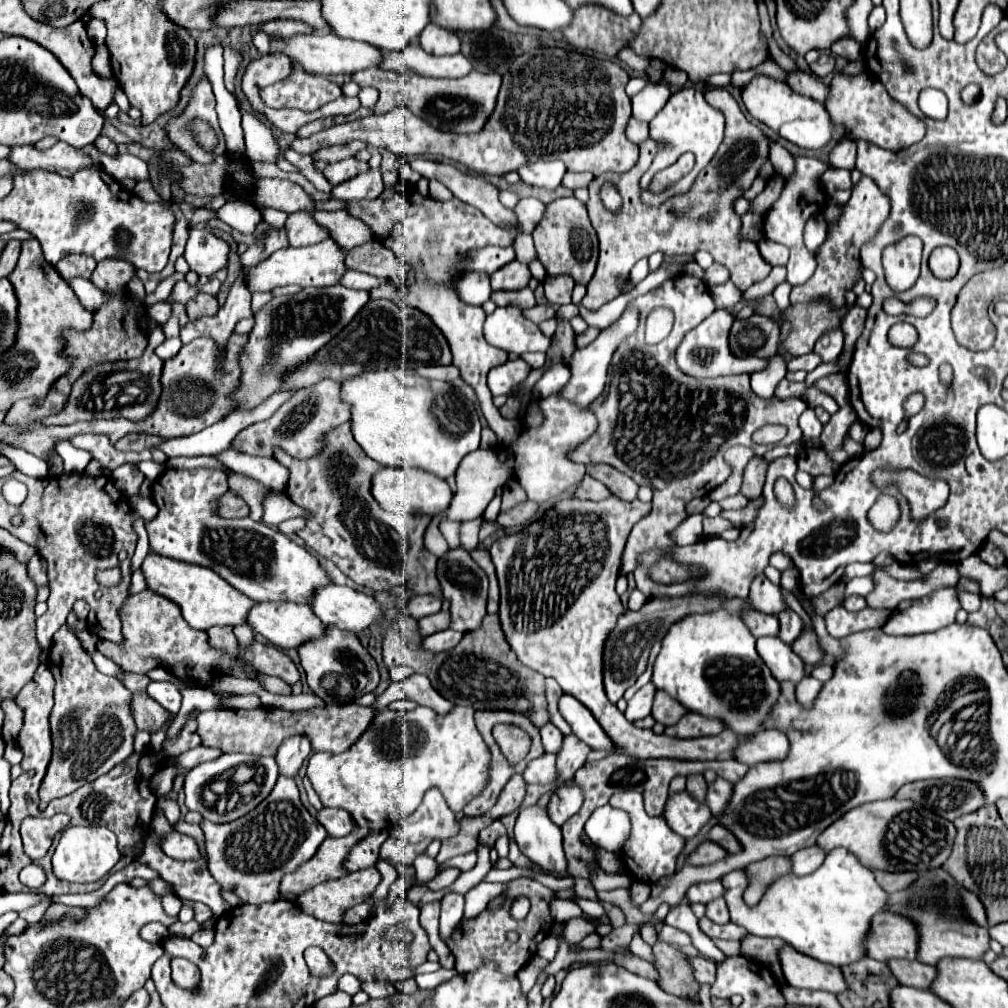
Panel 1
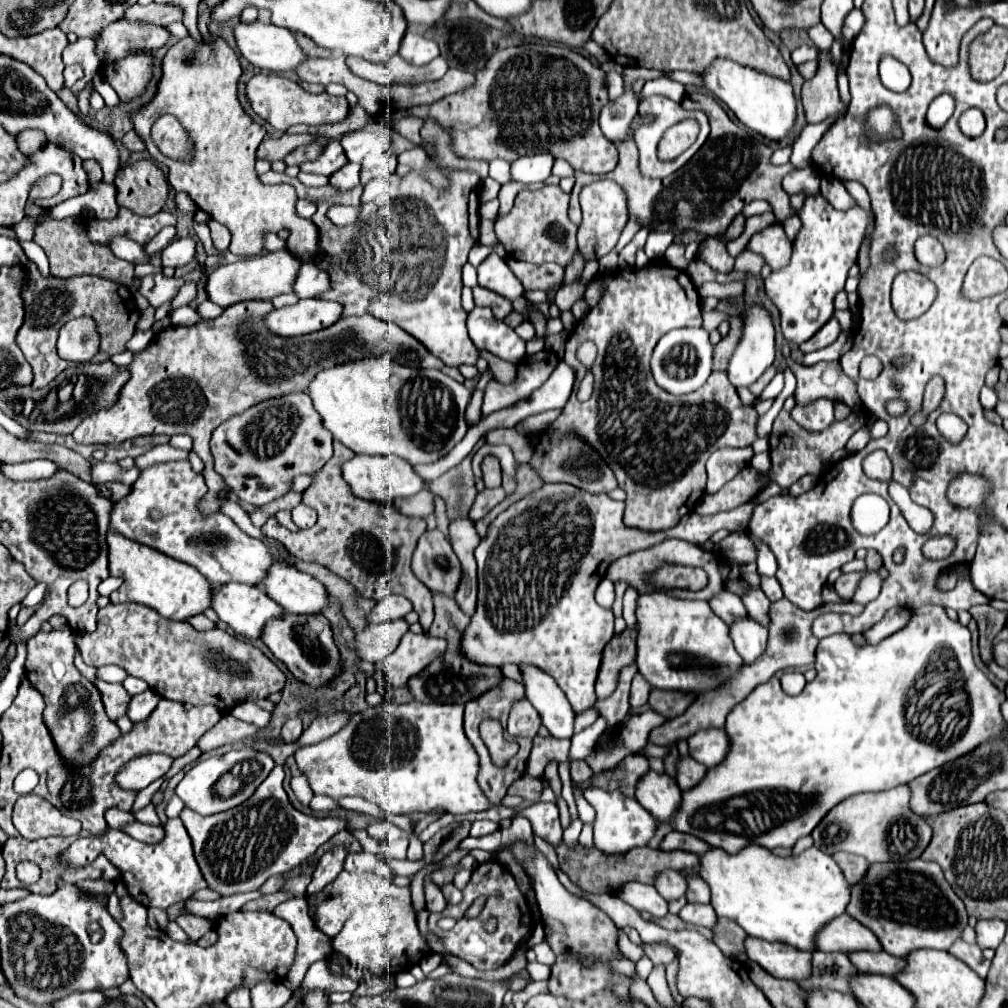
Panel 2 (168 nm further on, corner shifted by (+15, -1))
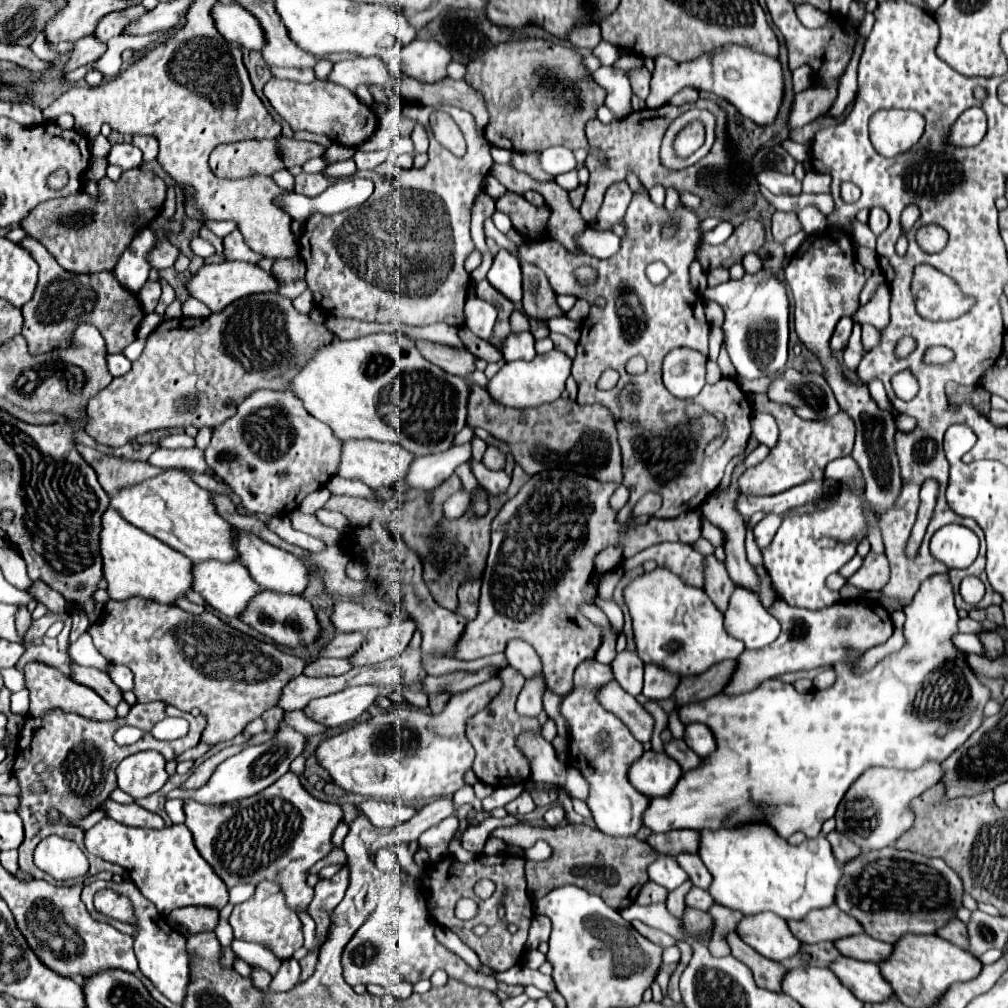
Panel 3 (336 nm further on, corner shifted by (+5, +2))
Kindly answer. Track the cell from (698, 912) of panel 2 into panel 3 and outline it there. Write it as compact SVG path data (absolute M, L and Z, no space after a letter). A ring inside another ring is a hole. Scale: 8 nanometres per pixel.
M692 888L686 896L686 906L702 910L702 912L708 912L712 904L714 904L714 898L710 896L708 890L702 890L702 888Z

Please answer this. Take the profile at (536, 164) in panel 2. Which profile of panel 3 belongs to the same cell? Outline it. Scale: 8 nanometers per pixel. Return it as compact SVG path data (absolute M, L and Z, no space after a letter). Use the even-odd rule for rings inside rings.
M554 146L554 148L546 148L546 150L540 152L540 168L544 172L548 172L550 176L554 176L554 178L558 174L564 174L564 172L574 170L574 166L576 166L574 154L568 148Z

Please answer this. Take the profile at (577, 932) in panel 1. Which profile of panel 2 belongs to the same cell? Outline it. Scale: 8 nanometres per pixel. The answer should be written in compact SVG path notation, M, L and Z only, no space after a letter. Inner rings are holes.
M538 943L534 947L534 953L536 953L536 961L542 963L542 965L552 965L554 963L554 955L552 955L552 949L548 947L548 943Z

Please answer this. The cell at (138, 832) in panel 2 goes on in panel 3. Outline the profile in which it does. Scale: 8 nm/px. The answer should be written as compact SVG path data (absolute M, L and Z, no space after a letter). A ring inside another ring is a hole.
M104 800L102 806L106 808L106 816L110 816L116 822L122 822L126 826L140 826L140 828L152 828L152 830L166 828L164 820L158 814L154 814L138 804L126 806L126 804L118 804L114 800Z

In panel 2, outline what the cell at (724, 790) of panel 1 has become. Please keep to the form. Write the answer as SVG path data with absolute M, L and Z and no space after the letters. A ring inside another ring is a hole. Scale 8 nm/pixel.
M680 757L676 763L676 781L680 789L694 787L706 773L706 767L694 761L692 757Z

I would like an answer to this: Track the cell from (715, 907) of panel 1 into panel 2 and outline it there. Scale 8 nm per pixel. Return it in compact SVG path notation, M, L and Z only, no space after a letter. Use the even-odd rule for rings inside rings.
M686 875L686 883L686 899L690 903L710 903L710 887L708 883L704 883L704 879L700 879L698 875Z

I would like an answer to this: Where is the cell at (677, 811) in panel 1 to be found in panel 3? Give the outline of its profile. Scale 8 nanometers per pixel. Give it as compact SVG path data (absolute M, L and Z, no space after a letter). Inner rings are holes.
M652 750L644 752L644 756L630 768L632 786L648 798L670 796L680 778L682 770L678 768L678 762Z

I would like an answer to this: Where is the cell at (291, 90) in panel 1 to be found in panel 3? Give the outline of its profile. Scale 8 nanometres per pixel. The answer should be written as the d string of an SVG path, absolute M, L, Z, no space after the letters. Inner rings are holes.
M270 68L276 78L290 78L296 82L312 82L314 70L312 68Z

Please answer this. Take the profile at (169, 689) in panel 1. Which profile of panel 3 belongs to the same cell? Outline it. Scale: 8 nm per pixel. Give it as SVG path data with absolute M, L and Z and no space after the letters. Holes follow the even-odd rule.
M114 664L114 666L110 668L110 678L112 678L114 684L118 684L124 692L134 690L134 674L132 674L126 666Z

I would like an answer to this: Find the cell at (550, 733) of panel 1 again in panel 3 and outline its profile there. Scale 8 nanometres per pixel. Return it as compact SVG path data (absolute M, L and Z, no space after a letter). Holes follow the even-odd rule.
M526 680L518 700L516 700L516 712L520 716L538 716L542 712L542 680Z

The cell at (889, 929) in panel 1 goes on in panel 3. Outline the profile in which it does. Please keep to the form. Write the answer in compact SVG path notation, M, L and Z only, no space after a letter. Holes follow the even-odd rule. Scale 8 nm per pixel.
M838 906L814 910L810 912L810 916L806 916L806 920L790 920L788 926L794 932L794 936L798 936L798 940L802 940L804 944L836 942L840 938L864 934L862 924L858 924L858 920L842 912Z

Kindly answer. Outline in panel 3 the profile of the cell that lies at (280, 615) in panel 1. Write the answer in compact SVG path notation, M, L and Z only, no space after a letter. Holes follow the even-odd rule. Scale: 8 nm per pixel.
M208 560L204 564L194 564L194 590L198 594L202 594L202 598L212 608L222 612L224 616L238 618L250 606L250 600L254 600L254 596L258 596L258 592L262 592L262 586L258 582L254 582L248 568L238 562L224 564L218 560Z

